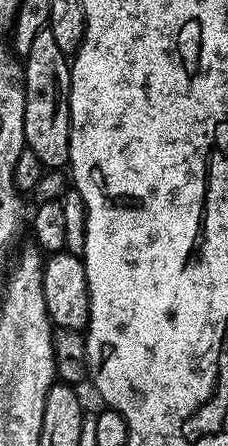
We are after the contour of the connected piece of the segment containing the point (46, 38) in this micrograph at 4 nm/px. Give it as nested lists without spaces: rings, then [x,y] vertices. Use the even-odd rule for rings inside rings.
[[[44,28],[24,55],[26,102],[24,135],[26,148],[40,158],[47,170],[65,170],[70,163],[70,61],[56,43],[50,28]]]

